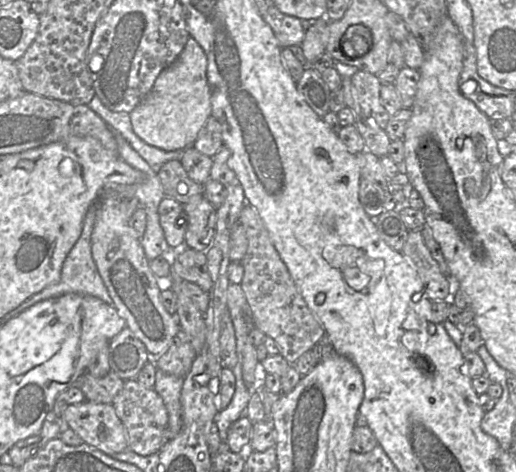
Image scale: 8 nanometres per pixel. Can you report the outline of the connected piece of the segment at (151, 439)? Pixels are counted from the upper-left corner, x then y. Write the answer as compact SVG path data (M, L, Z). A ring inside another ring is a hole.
M136 379L126 380L113 405L126 428L129 448L134 452L143 456L159 453L169 441L167 408L155 388L145 387Z

